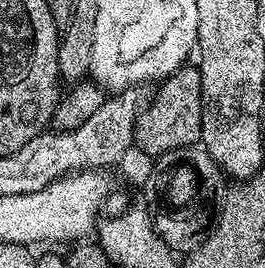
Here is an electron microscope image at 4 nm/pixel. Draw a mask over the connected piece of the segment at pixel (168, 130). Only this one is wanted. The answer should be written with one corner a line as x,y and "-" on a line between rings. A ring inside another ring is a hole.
194,64
179,69
163,86
154,92
152,101
143,110
143,114
135,124
134,144
140,145
147,153
162,155
174,149
190,149
200,144
203,136
203,88
201,87
201,75

